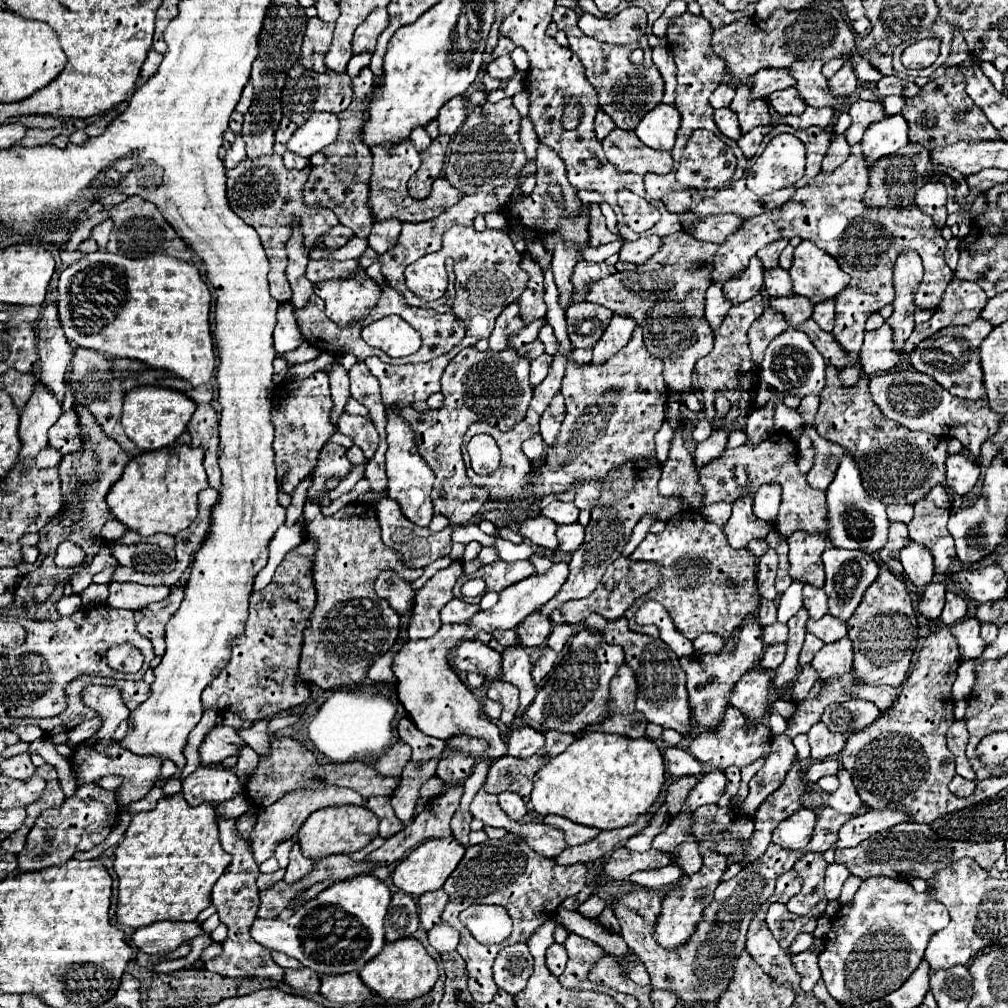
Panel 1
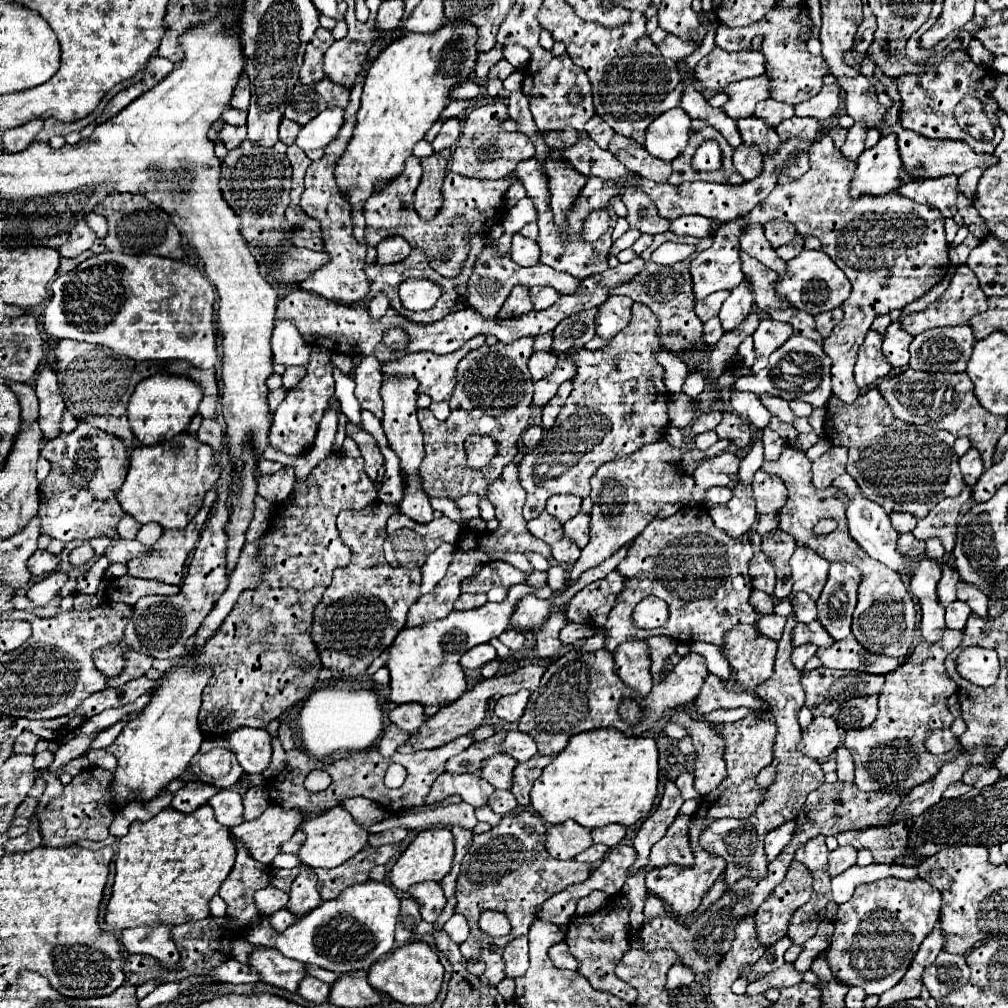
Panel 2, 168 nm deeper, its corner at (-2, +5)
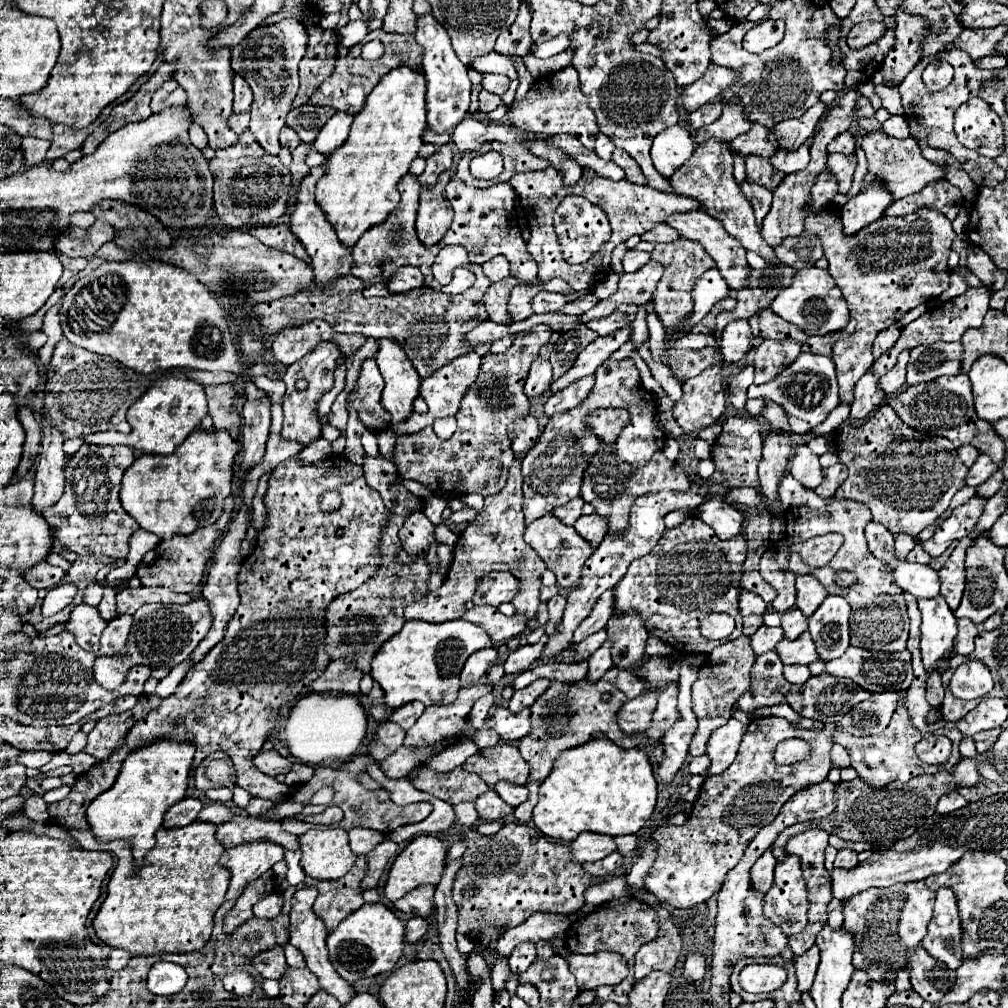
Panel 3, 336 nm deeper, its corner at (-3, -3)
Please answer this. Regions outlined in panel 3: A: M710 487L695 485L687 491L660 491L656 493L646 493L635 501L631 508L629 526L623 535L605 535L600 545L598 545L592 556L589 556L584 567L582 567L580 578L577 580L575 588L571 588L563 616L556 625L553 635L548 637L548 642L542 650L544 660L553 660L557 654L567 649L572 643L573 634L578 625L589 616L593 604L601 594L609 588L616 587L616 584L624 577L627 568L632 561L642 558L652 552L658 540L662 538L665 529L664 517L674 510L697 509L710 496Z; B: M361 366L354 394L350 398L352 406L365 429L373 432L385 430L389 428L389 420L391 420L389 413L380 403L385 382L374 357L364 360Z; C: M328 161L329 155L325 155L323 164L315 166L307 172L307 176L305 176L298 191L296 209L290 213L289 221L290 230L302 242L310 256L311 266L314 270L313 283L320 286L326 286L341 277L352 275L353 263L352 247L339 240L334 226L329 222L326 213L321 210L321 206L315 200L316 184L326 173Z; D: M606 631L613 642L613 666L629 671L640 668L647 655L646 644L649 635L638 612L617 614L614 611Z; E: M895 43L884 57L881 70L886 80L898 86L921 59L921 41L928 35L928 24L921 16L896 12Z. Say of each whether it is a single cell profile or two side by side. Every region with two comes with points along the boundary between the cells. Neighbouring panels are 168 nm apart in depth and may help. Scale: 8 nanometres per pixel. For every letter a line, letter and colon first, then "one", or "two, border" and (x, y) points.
A: one
B: one
C: one
D: one
E: one

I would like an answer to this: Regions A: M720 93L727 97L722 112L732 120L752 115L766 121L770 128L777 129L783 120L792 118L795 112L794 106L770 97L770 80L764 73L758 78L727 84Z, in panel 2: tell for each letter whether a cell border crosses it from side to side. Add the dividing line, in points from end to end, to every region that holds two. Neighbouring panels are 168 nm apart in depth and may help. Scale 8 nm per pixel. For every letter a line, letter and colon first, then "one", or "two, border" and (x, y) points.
A: two, border (770, 97), (759, 101), (754, 107), (752, 115)

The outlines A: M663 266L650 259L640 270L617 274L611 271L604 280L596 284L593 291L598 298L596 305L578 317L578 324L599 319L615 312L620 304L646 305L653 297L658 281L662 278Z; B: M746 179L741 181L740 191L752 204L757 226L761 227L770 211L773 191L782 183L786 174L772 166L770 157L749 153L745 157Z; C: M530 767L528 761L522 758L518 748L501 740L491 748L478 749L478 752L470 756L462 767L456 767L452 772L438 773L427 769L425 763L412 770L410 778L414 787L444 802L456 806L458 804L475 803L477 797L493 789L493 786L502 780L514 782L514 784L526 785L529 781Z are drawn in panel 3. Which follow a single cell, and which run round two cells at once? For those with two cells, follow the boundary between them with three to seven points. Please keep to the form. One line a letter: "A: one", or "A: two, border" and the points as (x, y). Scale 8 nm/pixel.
A: two, border (622, 275), (618, 280), (617, 288), (608, 297), (598, 300)
B: two, border (746, 179), (760, 183), (772, 191)
C: two, border (461, 768), (475, 773), (489, 788)

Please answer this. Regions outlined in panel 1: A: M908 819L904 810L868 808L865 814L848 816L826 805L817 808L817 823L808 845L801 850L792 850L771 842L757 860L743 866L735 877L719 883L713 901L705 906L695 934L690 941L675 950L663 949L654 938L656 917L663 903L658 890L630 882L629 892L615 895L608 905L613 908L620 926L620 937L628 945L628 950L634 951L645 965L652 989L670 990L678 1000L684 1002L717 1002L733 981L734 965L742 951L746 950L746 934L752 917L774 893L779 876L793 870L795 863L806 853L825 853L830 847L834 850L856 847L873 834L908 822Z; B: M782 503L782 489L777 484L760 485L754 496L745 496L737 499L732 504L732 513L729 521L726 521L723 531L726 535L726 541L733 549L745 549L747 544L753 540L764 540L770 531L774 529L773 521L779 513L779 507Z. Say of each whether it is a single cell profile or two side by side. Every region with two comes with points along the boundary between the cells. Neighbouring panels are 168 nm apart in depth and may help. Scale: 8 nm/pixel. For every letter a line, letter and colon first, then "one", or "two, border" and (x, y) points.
A: two, border (850, 816), (838, 829), (837, 838), (832, 846)
B: two, border (752, 496), (753, 513), (771, 524)

